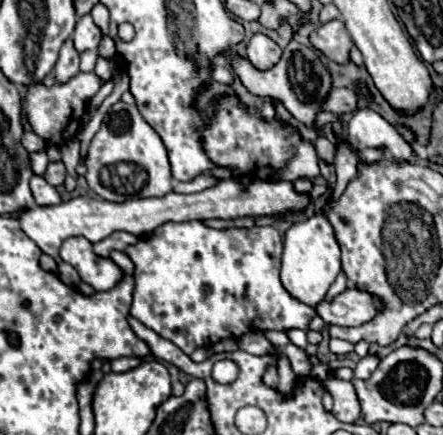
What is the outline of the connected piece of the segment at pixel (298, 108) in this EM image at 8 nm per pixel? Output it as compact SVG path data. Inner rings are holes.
M291 40L287 44L287 48L283 50L283 58L277 66L273 66L271 70L255 70L251 66L249 60L243 60L241 56L233 54L233 52L225 52L225 56L231 60L231 66L233 66L233 72L239 76L239 80L243 82L243 86L251 92L251 94L257 94L257 96L269 96L277 102L281 102L289 114L303 126L311 128L317 114L321 112L321 106L325 102L325 98L329 96L329 90L331 90L331 74L329 70L323 66L321 58L319 58L319 52L315 48L309 48L309 46L303 46L295 40Z

